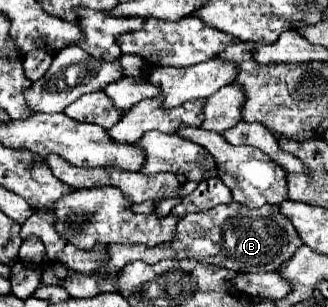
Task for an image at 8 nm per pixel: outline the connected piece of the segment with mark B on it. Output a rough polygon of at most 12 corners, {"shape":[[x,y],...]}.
{"shape":[[280,206],[186,214],[174,242],[110,244],[110,272],[190,258],[270,272],[302,246]]}

